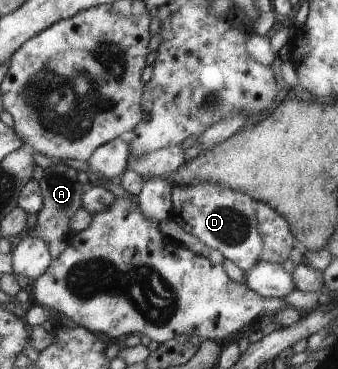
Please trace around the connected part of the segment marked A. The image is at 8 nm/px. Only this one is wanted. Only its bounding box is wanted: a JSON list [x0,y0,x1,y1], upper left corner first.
[26,160,93,259]

